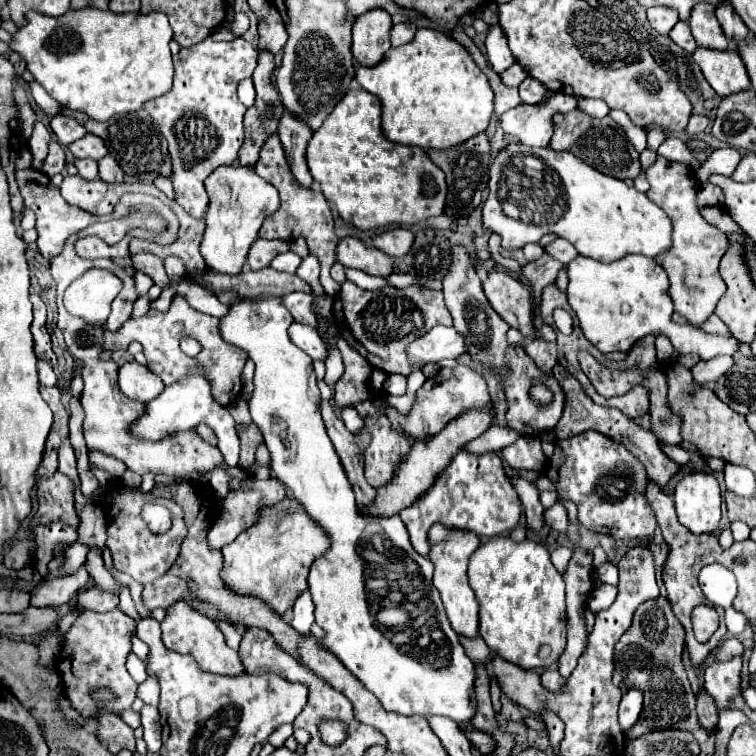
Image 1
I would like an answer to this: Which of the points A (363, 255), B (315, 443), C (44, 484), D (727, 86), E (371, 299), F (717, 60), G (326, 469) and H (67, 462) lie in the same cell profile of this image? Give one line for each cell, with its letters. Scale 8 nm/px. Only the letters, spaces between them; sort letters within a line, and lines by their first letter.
A
B G
C
D F
E
H

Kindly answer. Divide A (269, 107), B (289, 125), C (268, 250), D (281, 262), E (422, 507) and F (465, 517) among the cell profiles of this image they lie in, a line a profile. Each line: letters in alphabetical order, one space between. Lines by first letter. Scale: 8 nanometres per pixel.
A
B
C
D
E F

